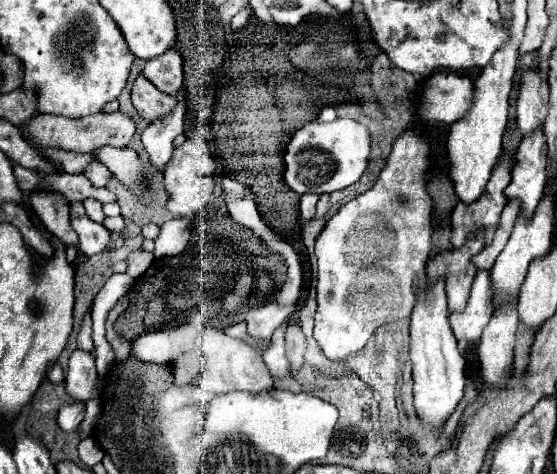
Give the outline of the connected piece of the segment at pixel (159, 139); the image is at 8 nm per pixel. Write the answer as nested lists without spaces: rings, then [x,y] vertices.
[[[180,88],[174,96],[176,96],[176,108],[170,114],[150,122],[142,132],[142,144],[150,154],[150,164],[156,174],[160,174],[160,168],[168,164],[174,150],[174,144],[172,144],[174,138],[184,132],[184,120],[186,120],[184,116],[188,108],[184,88]]]

